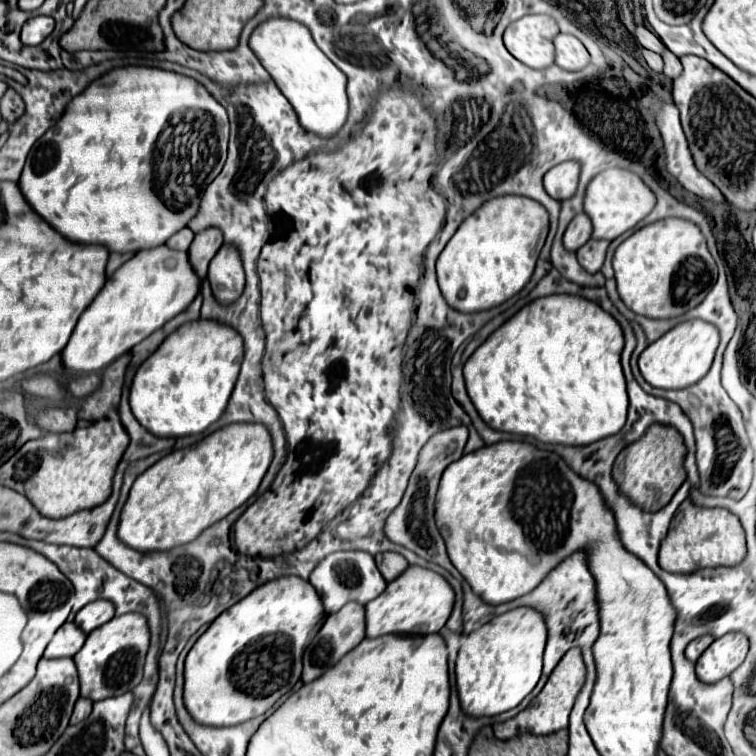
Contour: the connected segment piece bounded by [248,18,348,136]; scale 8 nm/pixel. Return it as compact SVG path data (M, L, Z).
M270 18L254 28L248 40L252 52L260 64L268 70L280 92L294 106L300 124L314 134L336 134L348 116L346 76L334 66L334 62L316 46L310 30L290 18Z

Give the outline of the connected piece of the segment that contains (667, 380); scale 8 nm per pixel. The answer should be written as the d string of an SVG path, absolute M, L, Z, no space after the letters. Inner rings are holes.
M686 320L686 322L676 324L672 330L668 330L664 336L660 336L656 342L648 344L648 348L638 358L638 366L648 384L652 384L656 388L668 388L668 390L678 388L680 390L706 376L706 372L710 370L710 364L714 360L716 348L718 348L716 326L712 326L704 320Z

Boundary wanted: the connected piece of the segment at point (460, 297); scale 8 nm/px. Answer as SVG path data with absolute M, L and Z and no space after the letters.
M500 196L472 212L448 240L436 262L438 284L446 302L460 312L480 312L520 292L536 266L548 234L548 212L524 196Z

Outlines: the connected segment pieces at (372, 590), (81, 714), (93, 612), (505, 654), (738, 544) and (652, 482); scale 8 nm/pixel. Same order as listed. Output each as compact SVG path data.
M350 550L350 552L334 552L328 554L324 560L318 562L318 566L312 570L310 574L310 584L316 588L316 592L320 594L322 602L324 602L324 610L328 614L338 612L344 604L348 602L358 602L358 604L366 604L370 600L374 600L378 594L384 592L386 588L386 580L382 578L382 574L378 572L374 558L368 552L362 550Z
M78 698L76 706L74 706L74 714L70 718L70 724L76 724L76 722L82 722L84 718L88 718L88 714L92 712L92 700L90 698Z
M96 600L96 602L90 602L88 606L84 606L76 614L76 624L86 634L90 634L94 628L106 624L112 618L114 618L114 606L112 606L112 602L108 602L108 600Z
M528 606L514 608L464 636L456 658L456 686L462 710L476 716L496 716L516 708L538 684L546 646L544 616Z
M686 498L676 510L666 538L660 542L658 564L666 572L690 574L698 568L708 566L734 566L736 562L742 562L744 554L746 554L744 530L740 526L740 520L732 512L724 508L696 506L692 504L690 498Z
M652 424L644 432L644 438L638 438L636 442L628 444L614 462L614 480L618 482L620 490L642 510L656 512L664 508L674 492L682 486L686 480L684 470L684 458L686 458L686 446L684 438L678 430L672 430L672 426L664 424Z

